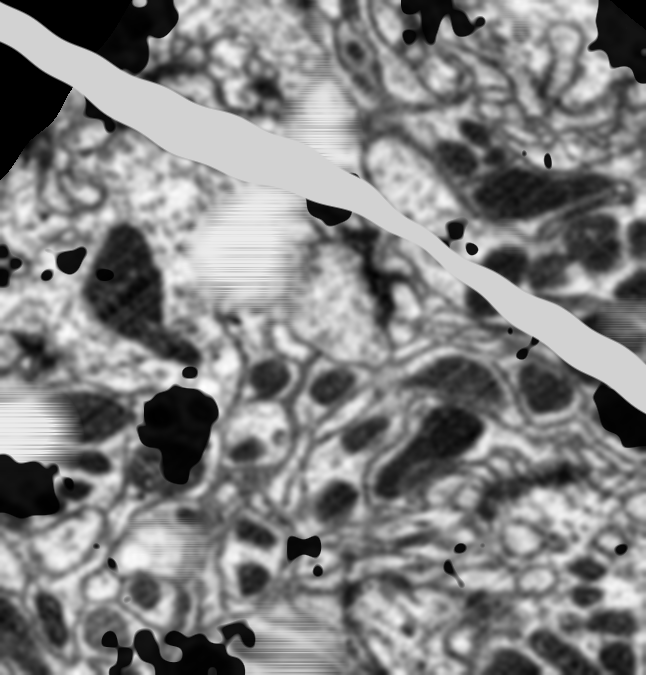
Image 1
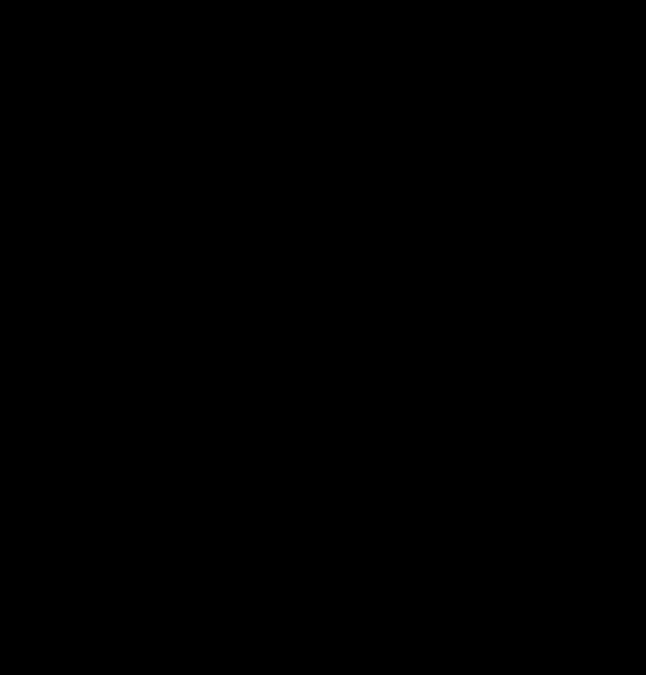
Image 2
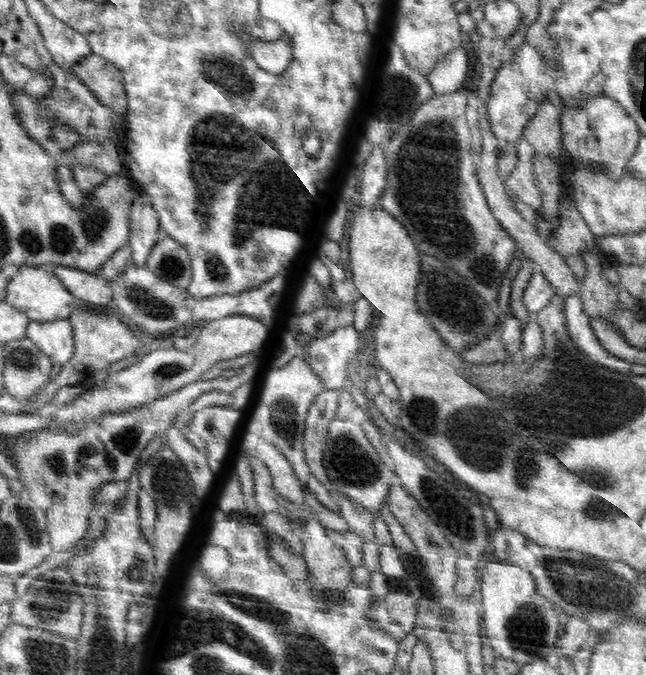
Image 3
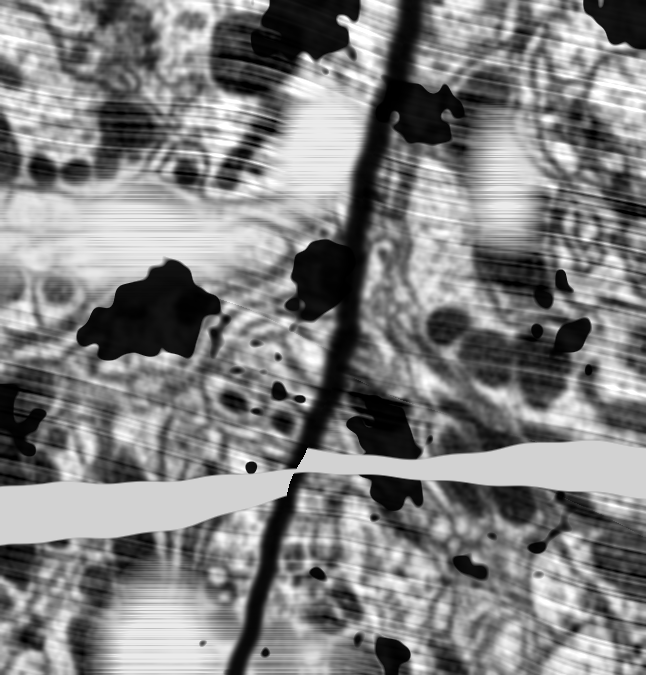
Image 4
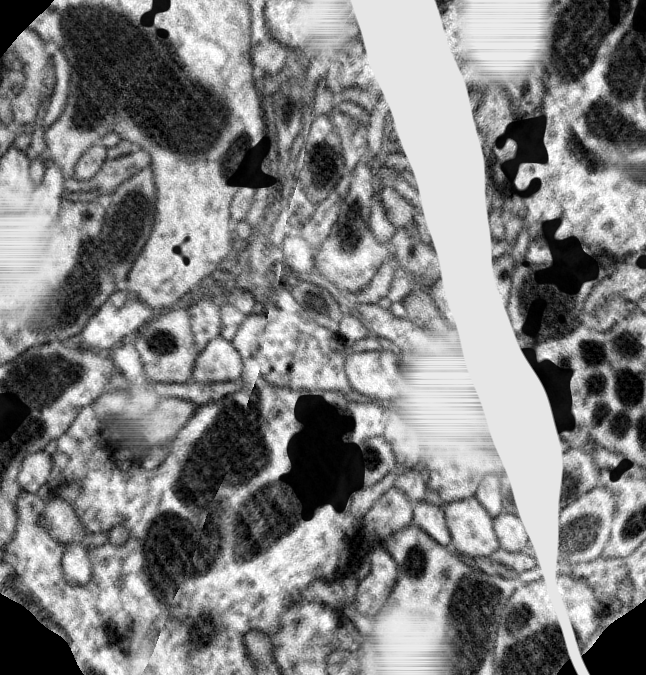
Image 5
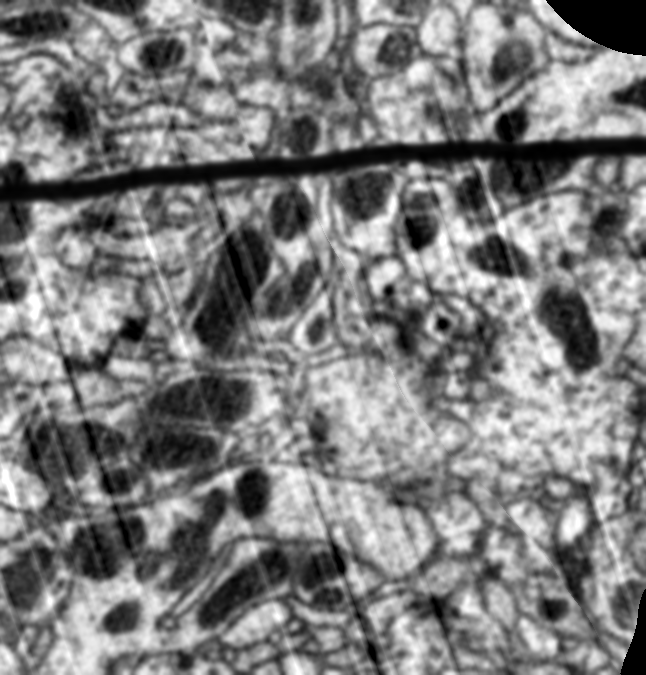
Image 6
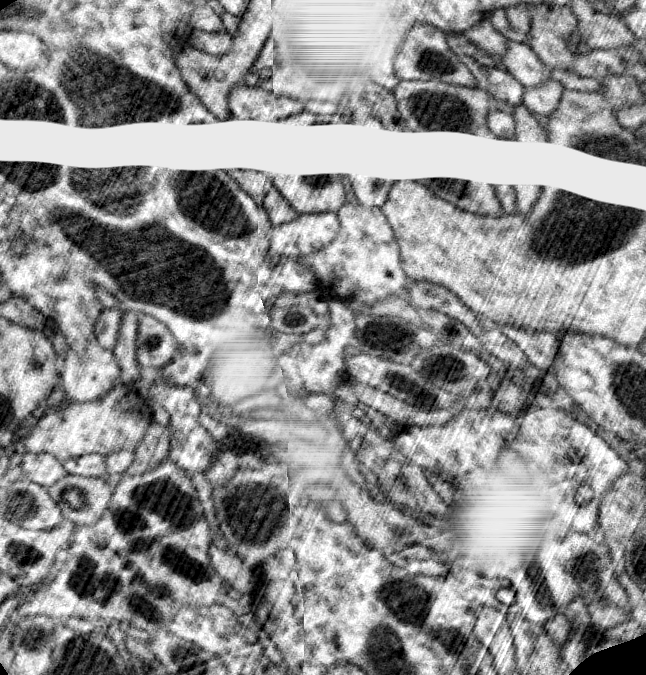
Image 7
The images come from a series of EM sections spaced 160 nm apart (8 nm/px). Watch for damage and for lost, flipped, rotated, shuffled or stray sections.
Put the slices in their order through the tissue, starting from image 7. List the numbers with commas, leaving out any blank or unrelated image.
7, 5, 3, 4, 1, 6

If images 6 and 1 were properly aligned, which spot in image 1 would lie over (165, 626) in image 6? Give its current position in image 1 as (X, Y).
(643, 194)

